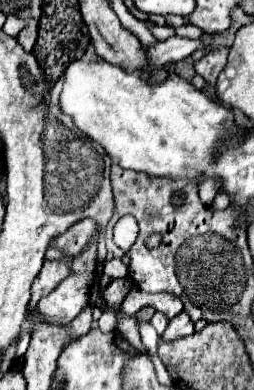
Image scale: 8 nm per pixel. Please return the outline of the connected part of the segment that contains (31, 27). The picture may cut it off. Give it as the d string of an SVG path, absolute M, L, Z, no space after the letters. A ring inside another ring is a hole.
M29 20L27 28L21 30L21 34L17 36L17 42L19 42L27 52L31 52L35 40L37 40L37 20Z

